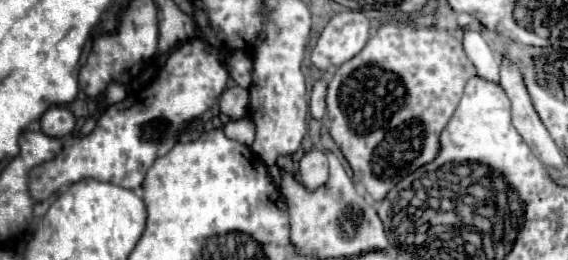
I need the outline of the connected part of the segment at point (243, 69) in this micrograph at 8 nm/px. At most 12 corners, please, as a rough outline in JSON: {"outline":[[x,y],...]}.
{"outline":[[235,51],[225,61],[231,79],[251,85],[253,61],[247,53]]}

